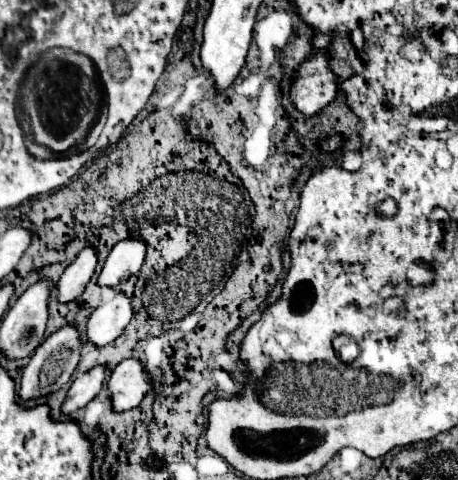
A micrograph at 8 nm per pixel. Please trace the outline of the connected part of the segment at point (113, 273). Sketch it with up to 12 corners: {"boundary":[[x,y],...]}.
{"boundary":[[120,241],[108,255],[100,287],[116,287],[138,273],[146,243]]}

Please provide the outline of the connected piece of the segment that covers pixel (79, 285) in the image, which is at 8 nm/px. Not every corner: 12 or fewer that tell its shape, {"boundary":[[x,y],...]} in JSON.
{"boundary":[[86,247],[66,267],[56,299],[70,303],[84,293],[96,269],[96,251]]}

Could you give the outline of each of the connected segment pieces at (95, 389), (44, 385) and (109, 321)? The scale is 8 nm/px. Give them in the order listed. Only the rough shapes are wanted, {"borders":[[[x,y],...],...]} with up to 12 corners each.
{"borders":[[[106,369],[78,375],[68,389],[62,413],[82,409],[100,393]],[[72,325],[52,333],[24,367],[18,397],[60,391],[80,359]],[[124,293],[100,305],[86,323],[86,341],[104,347],[130,323]]]}

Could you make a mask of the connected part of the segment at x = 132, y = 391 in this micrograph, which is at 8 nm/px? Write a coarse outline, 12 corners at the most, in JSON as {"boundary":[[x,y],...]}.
{"boundary":[[122,361],[108,379],[112,411],[138,407],[150,387],[140,361]]}

